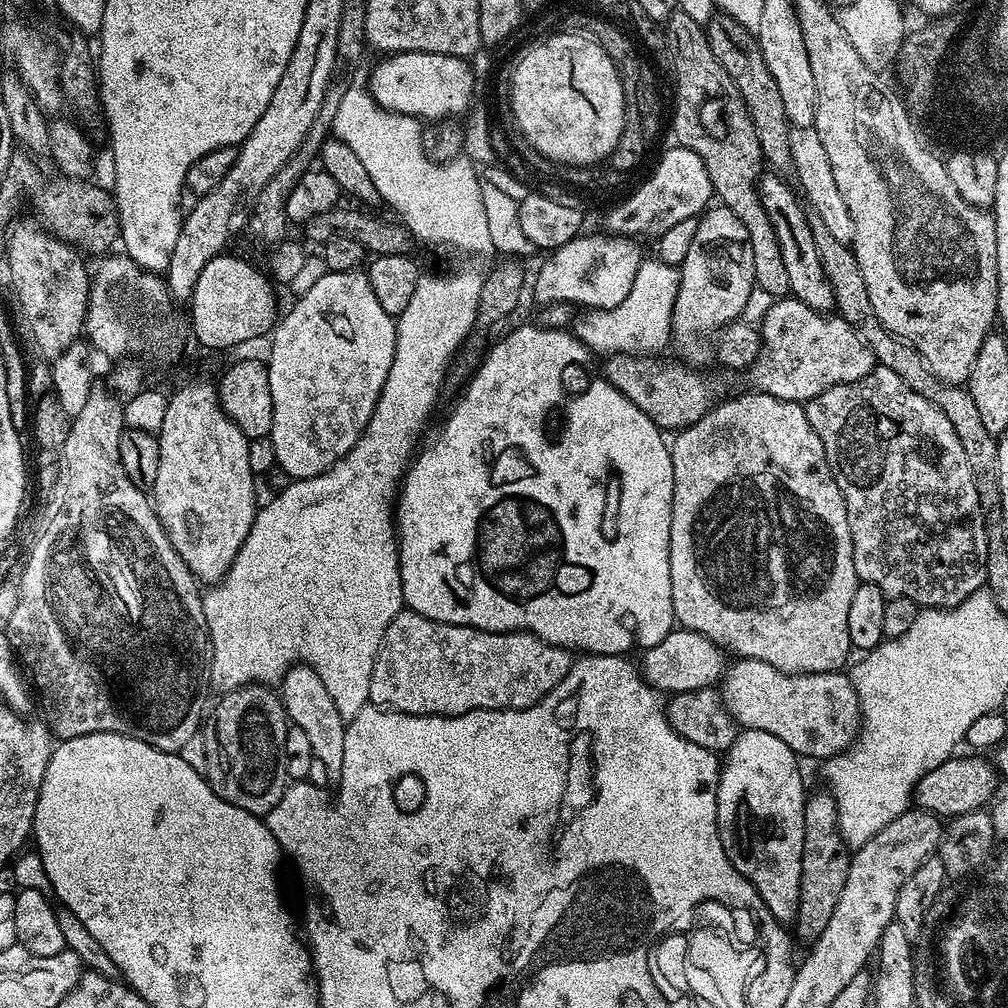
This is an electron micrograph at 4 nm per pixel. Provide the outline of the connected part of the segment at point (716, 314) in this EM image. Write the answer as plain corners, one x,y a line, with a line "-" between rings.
712,206
698,219
698,230
694,230
694,242
690,242
690,250
686,250
686,258
678,265
680,270
680,295
672,307
672,328
670,331
671,347
676,347
675,355
681,361
692,366
704,366
708,359
713,359
714,348
708,345
704,335
715,333
726,327
733,320
743,317
746,298
750,298
756,287
754,274
754,250
750,246
750,238
746,226
727,206

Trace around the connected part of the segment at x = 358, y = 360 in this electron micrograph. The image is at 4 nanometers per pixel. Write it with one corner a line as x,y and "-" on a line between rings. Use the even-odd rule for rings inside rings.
357,270
355,272
329,272
325,271
322,278
318,278
318,282
314,282
314,286
310,286
310,290
306,290
306,294
302,294
295,301
297,308
292,308
288,313
279,317
278,323
275,325
274,331
271,333
270,340
272,340
272,349
266,355
266,363
268,365
268,377
270,378
270,398
274,402
274,422
272,423
272,441
274,442
274,454
276,455
277,465
286,470
286,474
292,480
305,480
306,478
314,478
318,474
328,471
334,466
334,462
338,462
343,458
352,447
358,442
358,438
366,430
366,426
370,422
370,414
374,414
374,406
378,402
378,394
382,394
382,386
386,386
386,378
390,374
390,366
394,362
394,354
396,353
396,320
390,314
386,314
386,310
382,310
382,306
378,302
378,298
374,295
374,290
370,286
367,275
363,271

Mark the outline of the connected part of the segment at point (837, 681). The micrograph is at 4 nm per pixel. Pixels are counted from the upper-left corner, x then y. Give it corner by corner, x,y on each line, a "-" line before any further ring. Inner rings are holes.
757,660
735,661
736,665
729,667
722,677
718,691
724,700
724,705
733,720
741,729
766,730
766,734
774,734
774,738
782,738
790,750
794,750
797,757
813,756
817,762
823,762
829,756
837,756
845,752
851,744
856,742
860,734
862,713
860,699
851,679
843,671
823,672
822,674
786,674
782,670
774,670
766,662

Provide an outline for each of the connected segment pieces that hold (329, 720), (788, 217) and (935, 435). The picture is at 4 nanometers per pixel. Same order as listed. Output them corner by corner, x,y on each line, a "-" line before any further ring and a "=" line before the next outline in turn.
296,664
278,685
278,695
284,704
291,727
306,730
306,738
314,750
314,758
326,764
329,781
339,781
342,774
342,753
346,746
346,721
338,714
338,706
330,698
330,690
310,666
=
765,171
758,181
760,201
780,243
782,262
786,262
786,274
790,277
791,295
806,306
810,306
810,310
828,314
836,307
834,290
830,286
830,278
826,278
826,270
822,270
822,262
818,258
818,246
814,246
814,234
808,225
809,213
802,207
797,193
794,190
792,193
787,184
788,182
775,172
=
873,367
870,374
858,378
858,382
846,382
830,386
822,394
804,404
804,413
808,415
810,426
814,426
814,434
822,438
822,450
826,450
828,464
832,468
834,478
842,490
842,498
846,506
846,518
850,522
850,538
854,546
854,570
857,581
873,584
889,598
910,598
917,606
924,608
953,608
958,606
970,594
981,591
985,587
986,554
988,539
984,529
984,509
980,507
976,479
970,470
970,462
966,462
966,453
962,450
962,442
958,442
958,434
954,434
954,426
950,426
950,418
938,410
922,394
918,394
894,370

